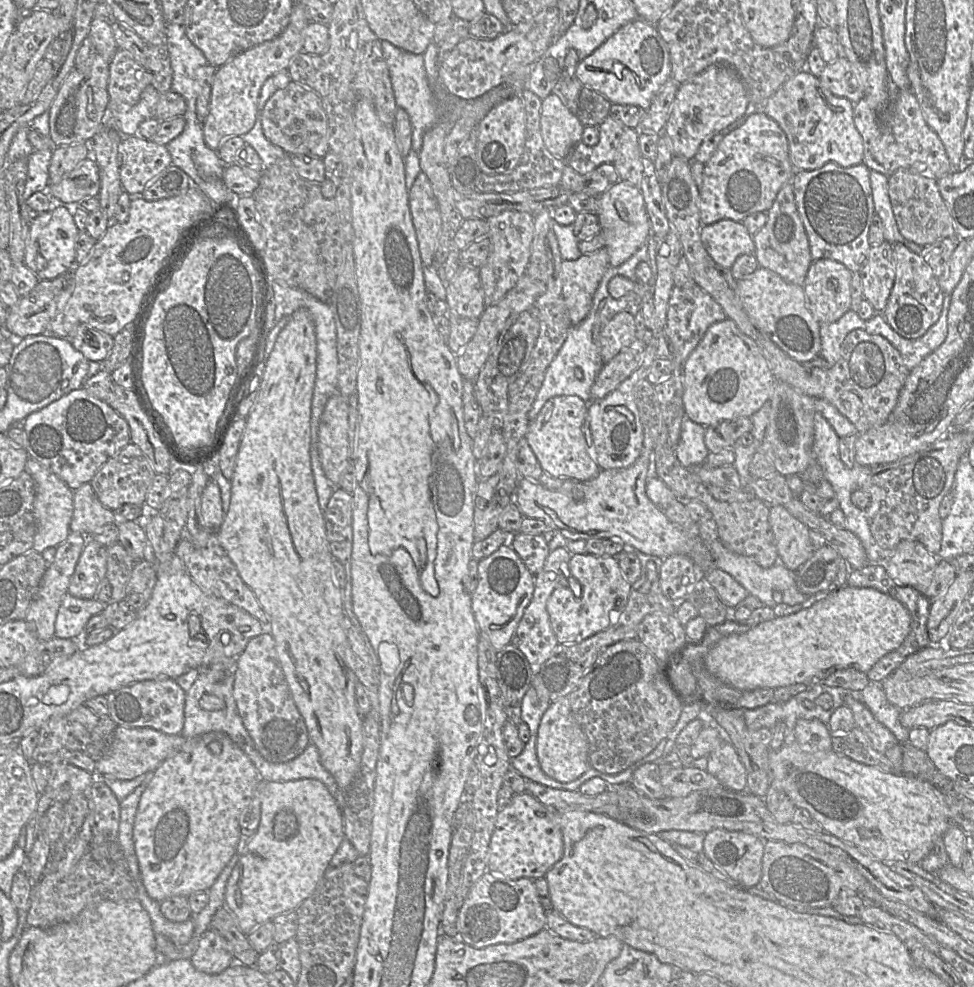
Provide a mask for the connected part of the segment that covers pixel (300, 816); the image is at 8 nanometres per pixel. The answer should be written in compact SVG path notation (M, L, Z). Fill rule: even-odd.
M304 778L259 784L261 817L257 830L249 839L243 854L233 868L225 891L226 907L246 936L276 916L294 911L315 890L330 867L330 861L344 837L340 806L327 787L319 780Z

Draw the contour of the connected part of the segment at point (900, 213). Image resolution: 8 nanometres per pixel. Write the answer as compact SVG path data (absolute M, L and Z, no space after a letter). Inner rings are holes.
M899 169L888 176L888 193L898 230L906 240L920 246L929 246L944 238L958 238L936 179Z

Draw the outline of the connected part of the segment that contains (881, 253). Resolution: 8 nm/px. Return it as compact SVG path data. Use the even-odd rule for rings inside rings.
M884 241L871 247L867 261L858 274L864 299L872 304L877 313L882 313L895 281L893 245Z

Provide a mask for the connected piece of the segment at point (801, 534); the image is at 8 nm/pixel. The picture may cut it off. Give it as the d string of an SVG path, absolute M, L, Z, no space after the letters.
M780 505L770 506L769 522L780 561L796 572L815 550L809 528Z

